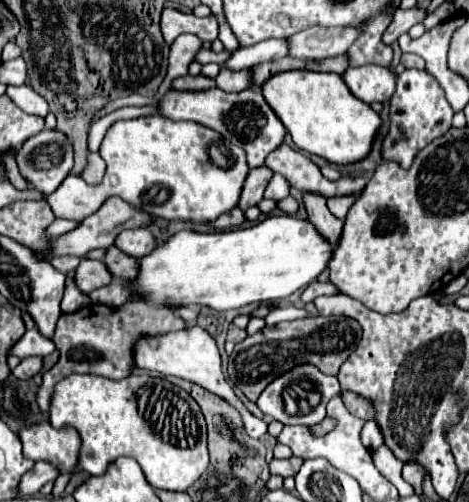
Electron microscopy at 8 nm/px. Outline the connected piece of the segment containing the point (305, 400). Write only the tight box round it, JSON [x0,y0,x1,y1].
[256,365,340,425]

